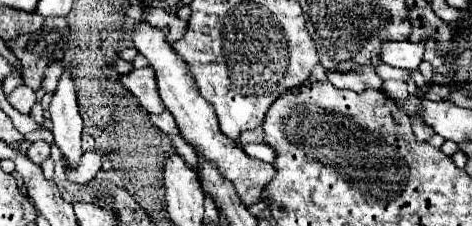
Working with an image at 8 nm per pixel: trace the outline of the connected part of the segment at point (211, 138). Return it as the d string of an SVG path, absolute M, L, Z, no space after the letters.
M138 21L136 29L132 33L132 39L134 39L136 49L144 57L148 57L150 65L156 71L156 81L158 81L160 97L162 97L166 109L174 115L180 137L200 157L204 157L206 161L216 163L218 173L236 187L236 195L240 197L240 201L242 201L244 207L256 205L262 199L262 191L266 189L266 185L274 179L274 173L276 173L274 167L270 163L264 163L264 161L258 161L254 157L248 157L242 151L242 147L234 145L234 141L230 141L218 129L218 121L216 121L214 107L208 101L204 101L204 97L198 93L198 89L194 87L194 81L188 75L188 69L186 69L184 59L172 51L170 43L164 37L166 37L166 31L160 31L160 29L156 29L156 27L152 27L152 25L144 23L144 21Z

